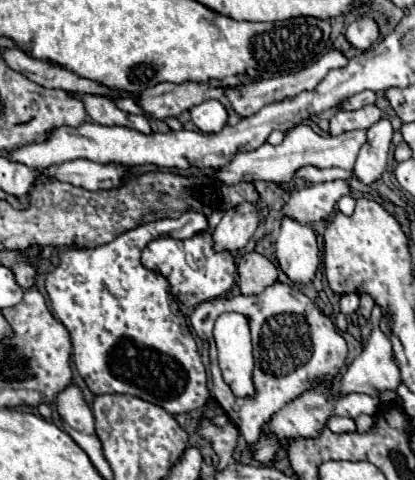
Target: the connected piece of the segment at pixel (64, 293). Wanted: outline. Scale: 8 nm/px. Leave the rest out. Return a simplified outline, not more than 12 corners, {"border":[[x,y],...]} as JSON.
{"border":[[188,211],[66,251],[46,277],[94,395],[172,415],[210,391],[162,275],[162,235],[208,231]]}

